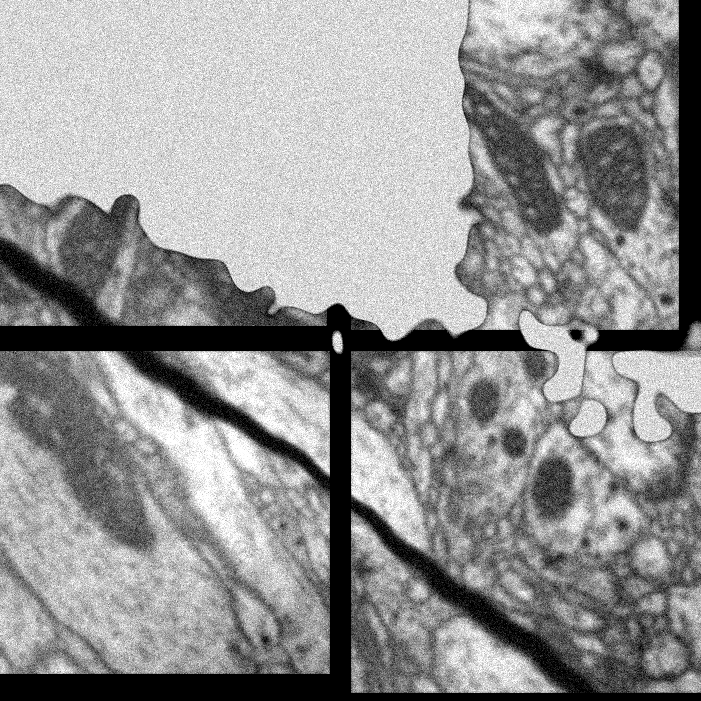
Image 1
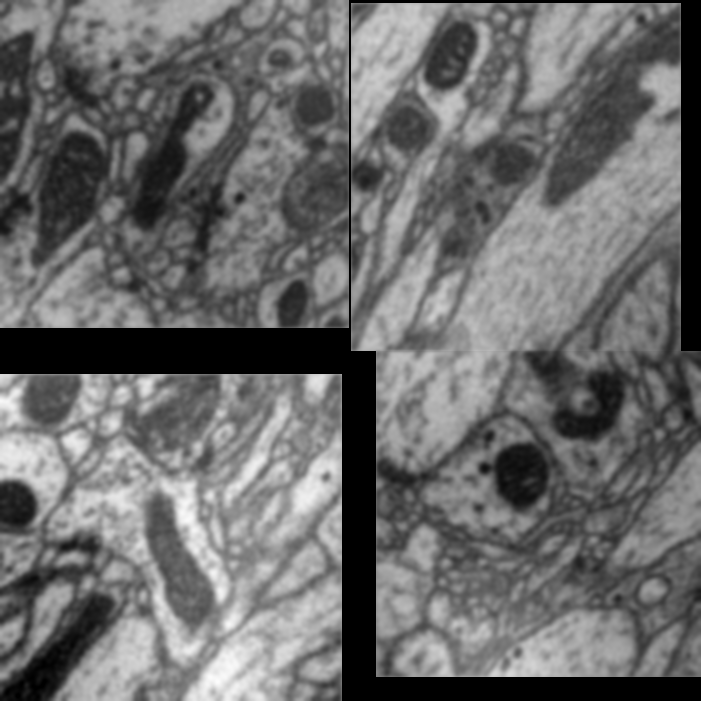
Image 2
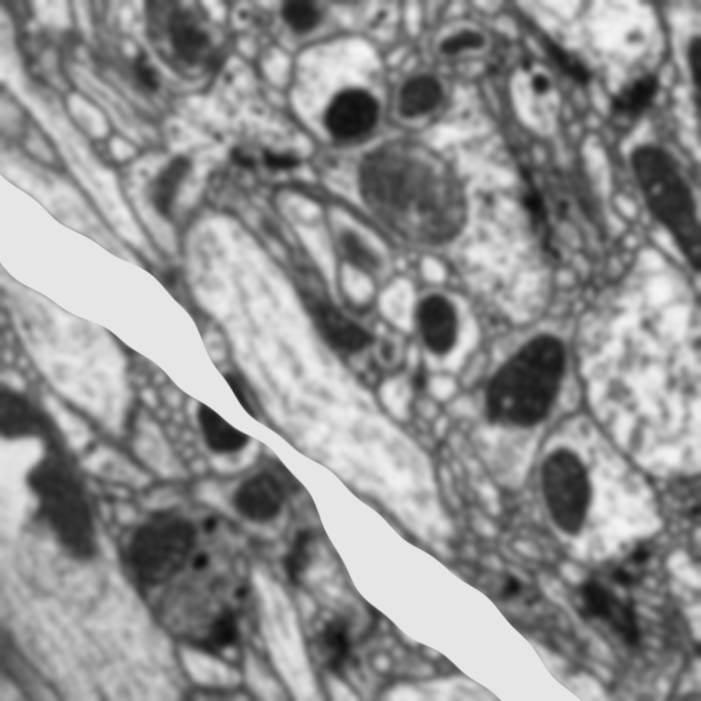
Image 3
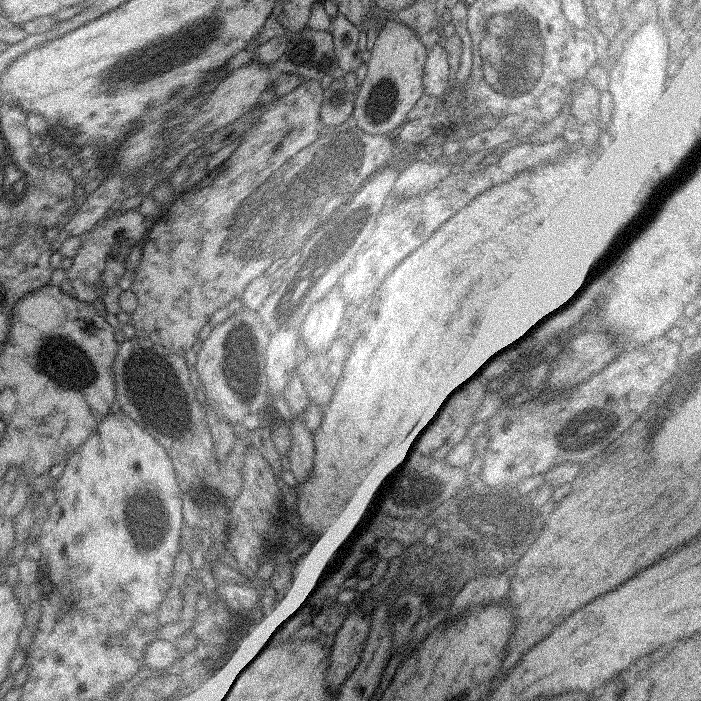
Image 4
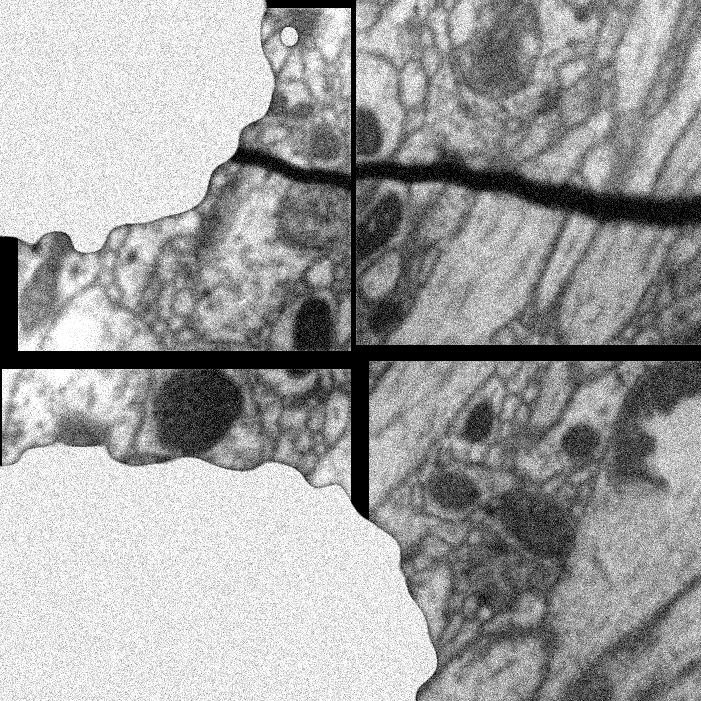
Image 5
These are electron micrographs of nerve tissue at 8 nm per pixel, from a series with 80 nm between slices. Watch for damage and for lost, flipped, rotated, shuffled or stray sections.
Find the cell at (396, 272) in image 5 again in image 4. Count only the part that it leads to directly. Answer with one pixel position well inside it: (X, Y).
(318, 331)

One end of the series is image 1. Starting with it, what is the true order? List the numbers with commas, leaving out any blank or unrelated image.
1, 2, 3, 5, 4

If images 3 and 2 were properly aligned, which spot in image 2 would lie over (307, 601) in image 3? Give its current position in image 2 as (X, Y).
(367, 219)

